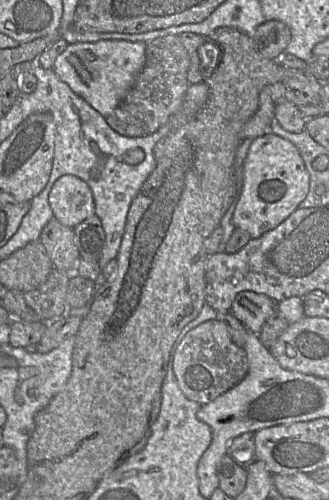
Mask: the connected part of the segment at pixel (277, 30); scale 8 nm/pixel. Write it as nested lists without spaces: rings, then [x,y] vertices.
[[[278,20],[264,21],[251,35],[257,51],[265,58],[275,60],[291,40],[289,27]]]

